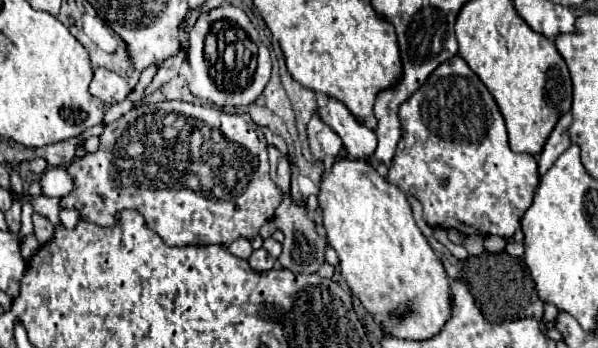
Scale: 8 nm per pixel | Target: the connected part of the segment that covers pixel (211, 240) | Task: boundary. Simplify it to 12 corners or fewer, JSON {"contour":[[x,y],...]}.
{"contour":[[179,100],[73,160],[97,226],[167,246],[253,240],[283,198],[249,114]]}

